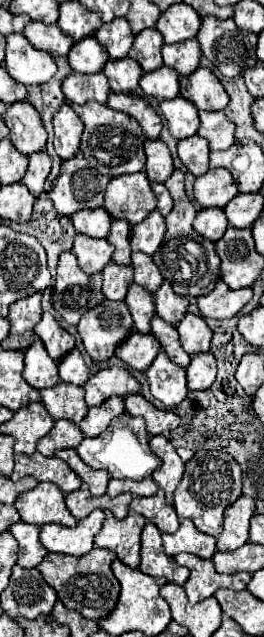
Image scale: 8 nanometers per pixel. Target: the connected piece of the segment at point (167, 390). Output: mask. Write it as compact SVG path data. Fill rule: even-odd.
M161 350L151 366L147 368L147 380L151 386L151 394L167 406L175 406L185 400L189 388L185 370L169 360L169 356Z

